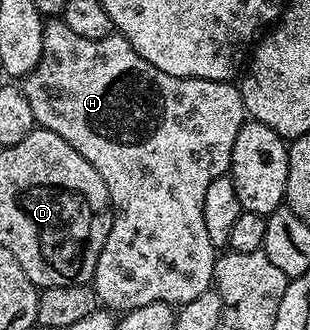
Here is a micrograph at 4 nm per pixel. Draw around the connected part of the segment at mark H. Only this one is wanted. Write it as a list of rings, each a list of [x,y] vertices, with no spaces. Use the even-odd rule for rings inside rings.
[[[51,17],[46,20],[43,28],[43,52],[41,61],[22,80],[21,86],[25,97],[29,97],[29,105],[33,109],[33,117],[36,124],[44,131],[57,133],[57,137],[65,137],[97,173],[101,173],[101,181],[105,181],[105,189],[109,189],[111,198],[111,228],[109,237],[105,241],[105,249],[101,249],[101,257],[97,261],[93,286],[98,302],[104,308],[115,313],[126,313],[133,309],[141,309],[141,305],[153,305],[154,303],[169,303],[182,305],[193,301],[193,297],[201,297],[201,293],[212,290],[215,277],[215,261],[217,248],[213,241],[209,241],[209,232],[205,230],[205,192],[217,177],[228,174],[231,169],[231,154],[233,153],[233,141],[237,141],[237,133],[241,133],[245,122],[243,109],[243,92],[234,82],[224,81],[218,83],[212,79],[182,79],[173,77],[169,73],[161,73],[123,35],[112,33],[100,39],[89,37],[77,37],[69,25],[63,23],[62,18]]]

